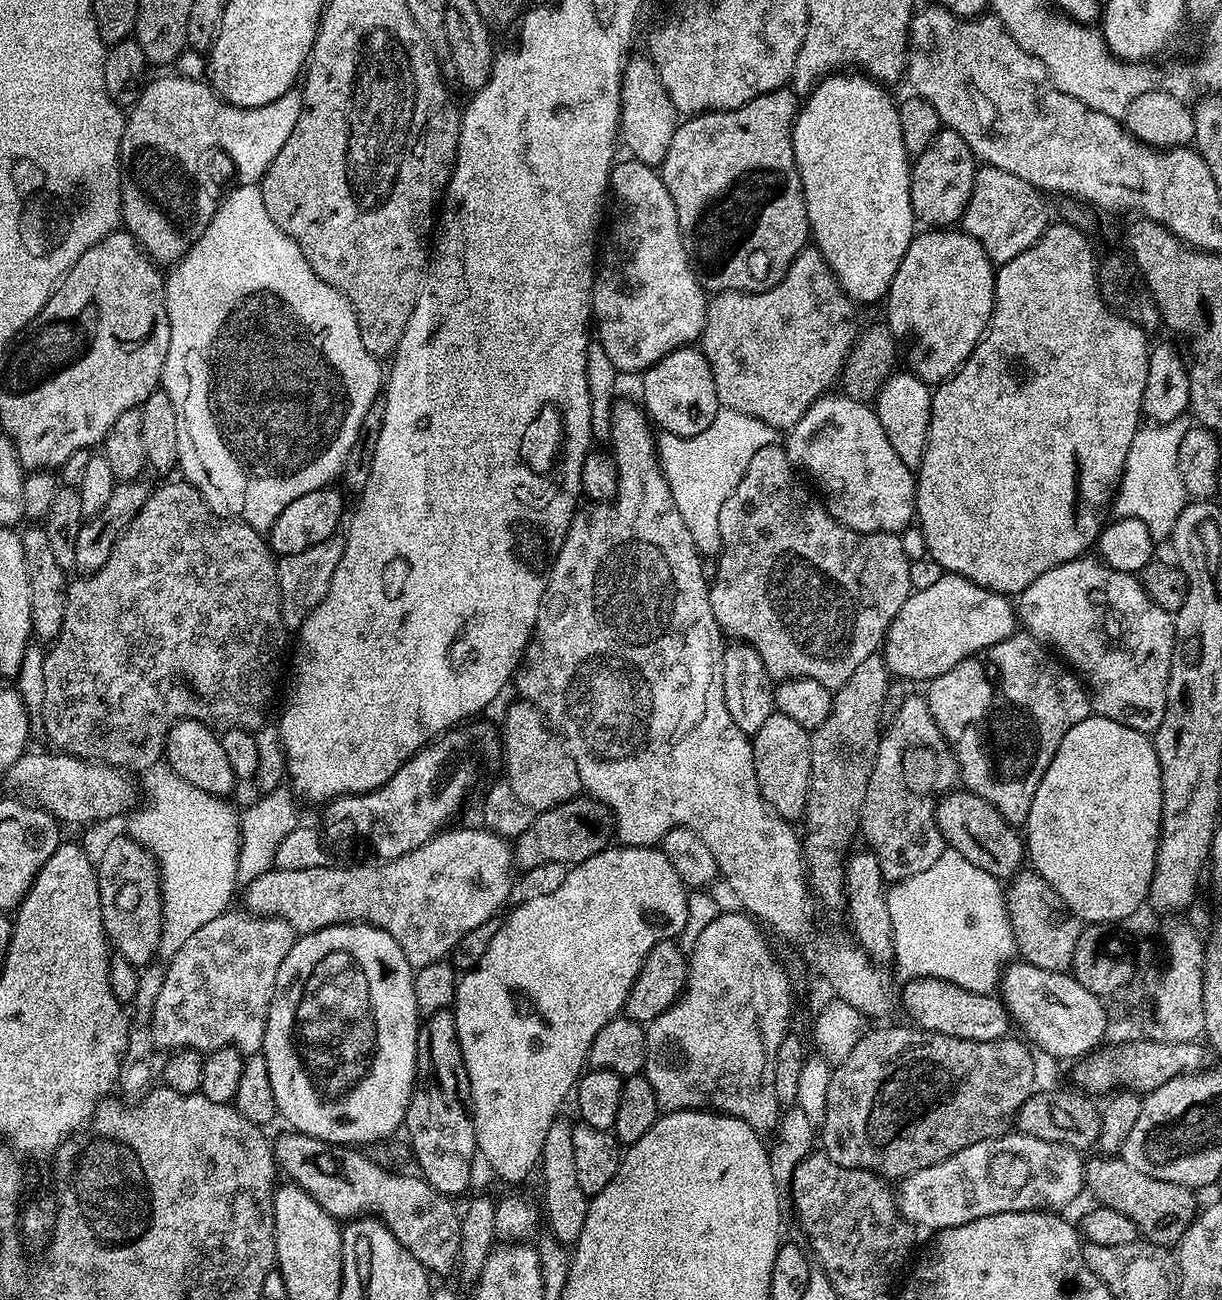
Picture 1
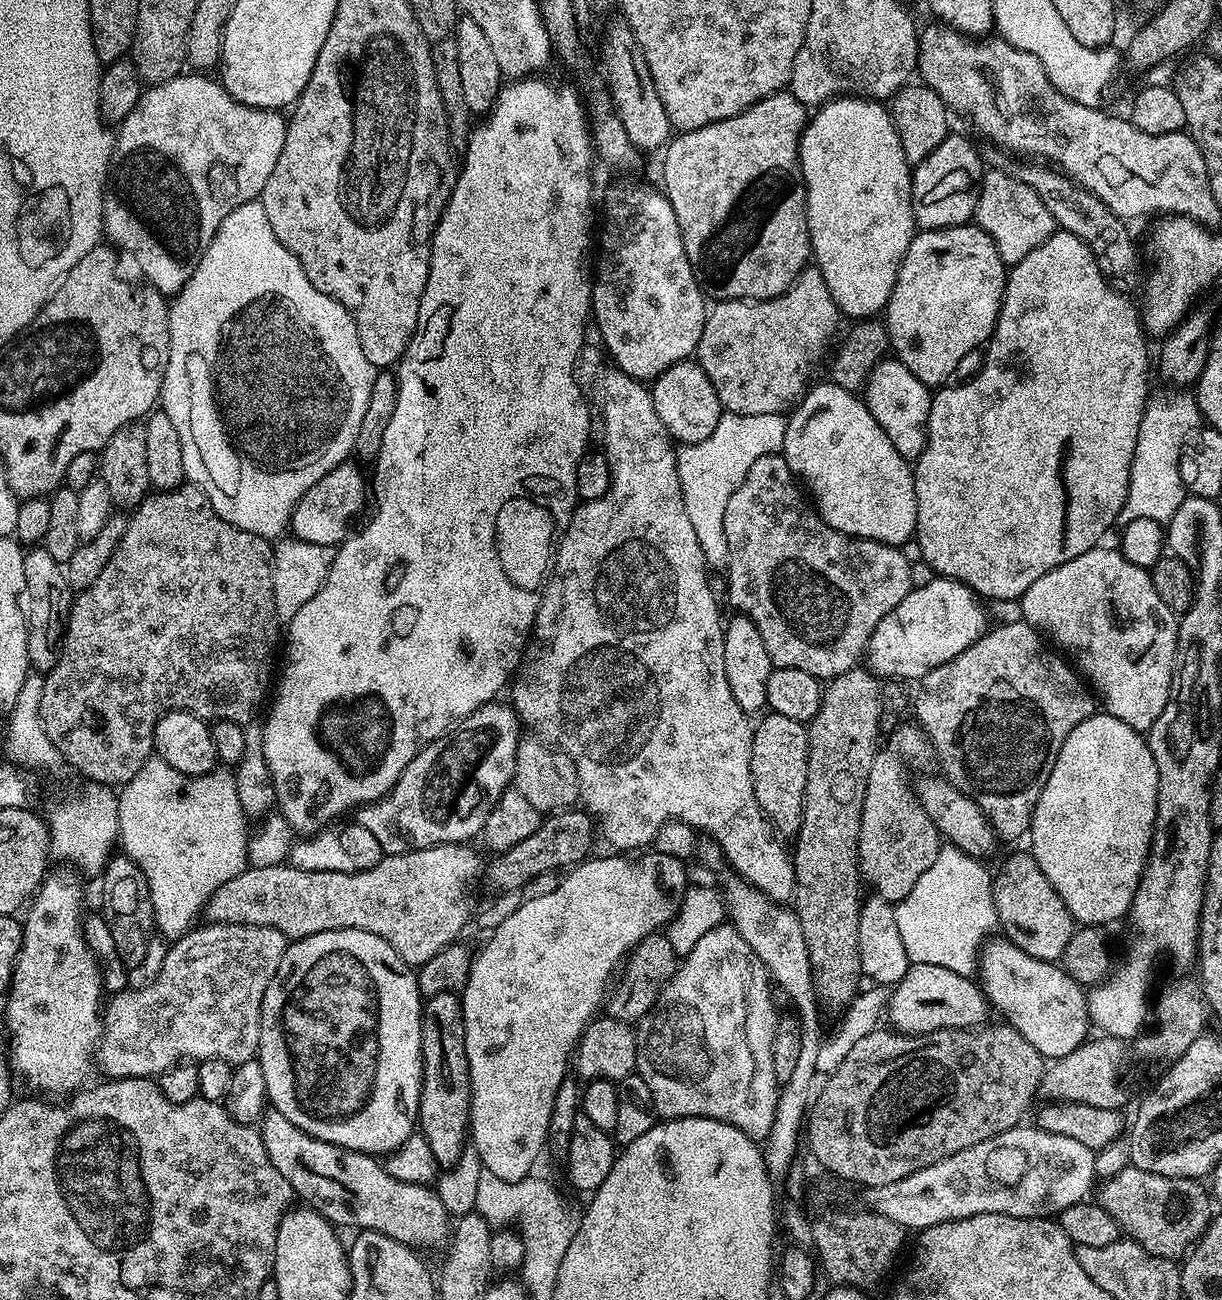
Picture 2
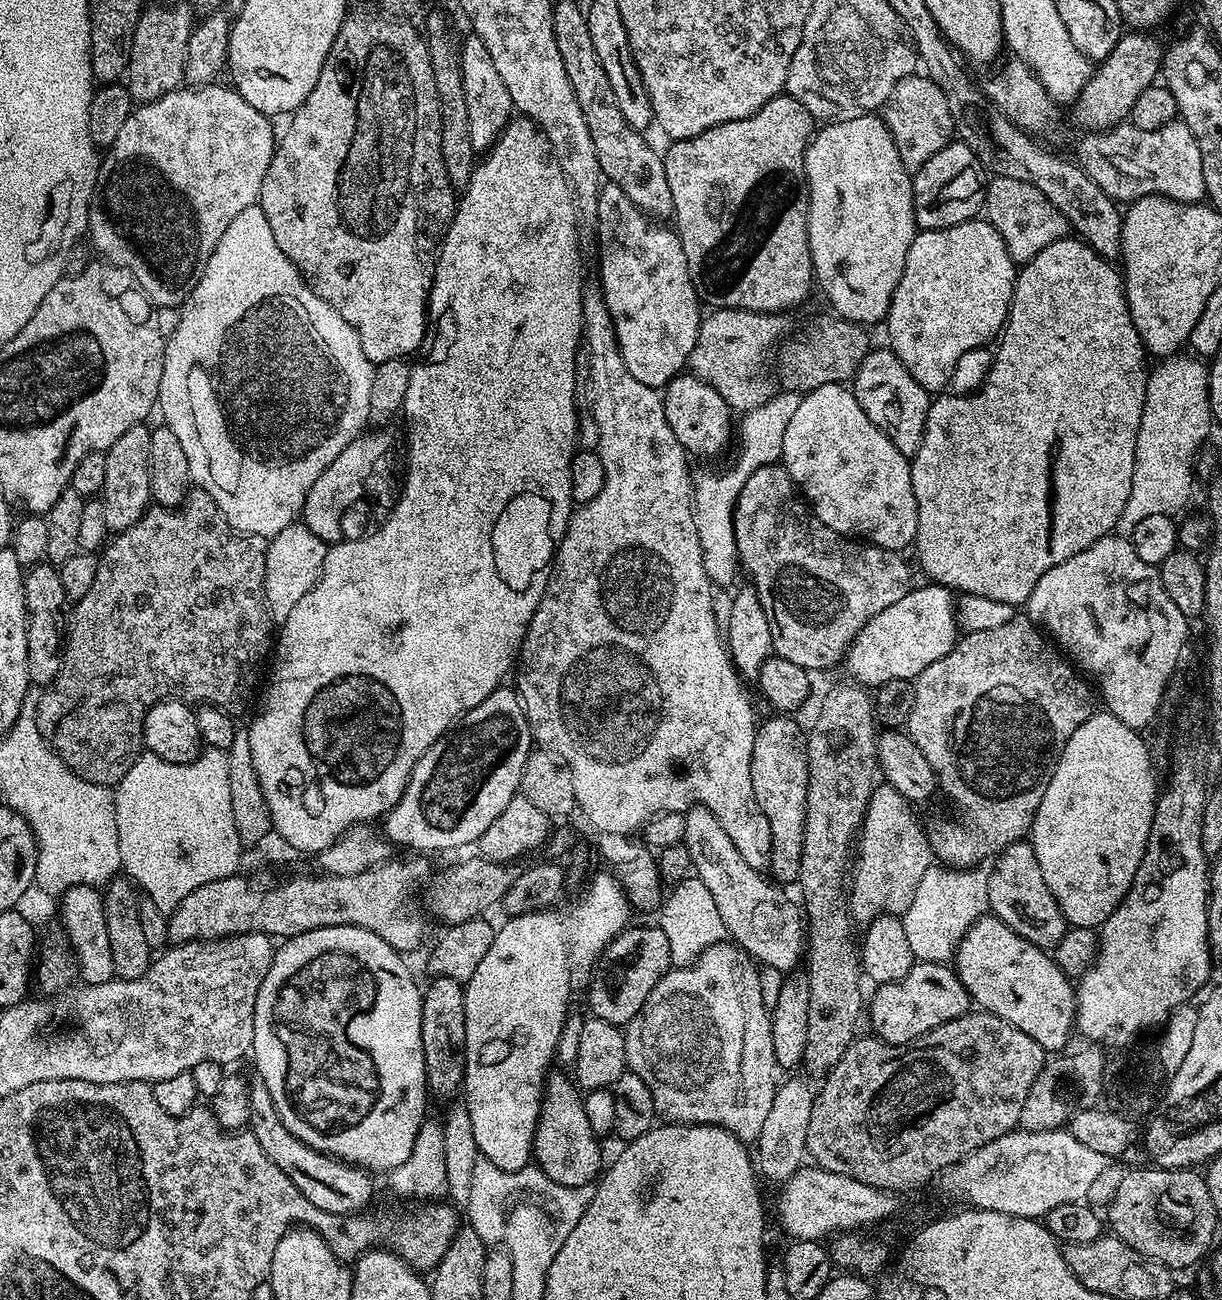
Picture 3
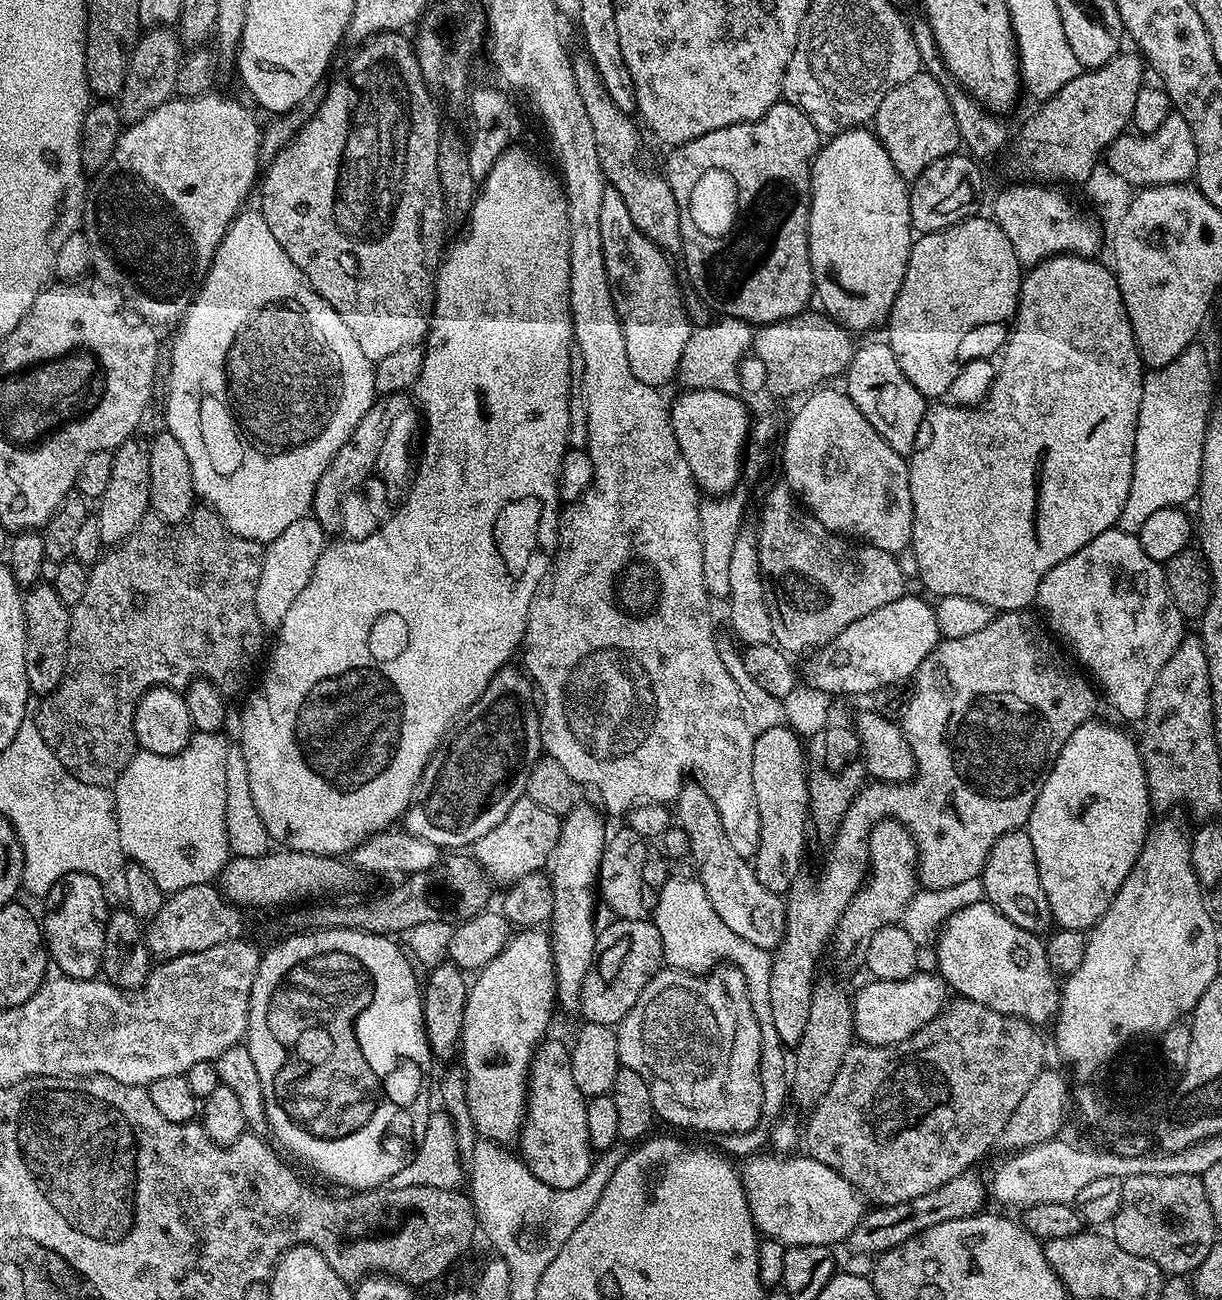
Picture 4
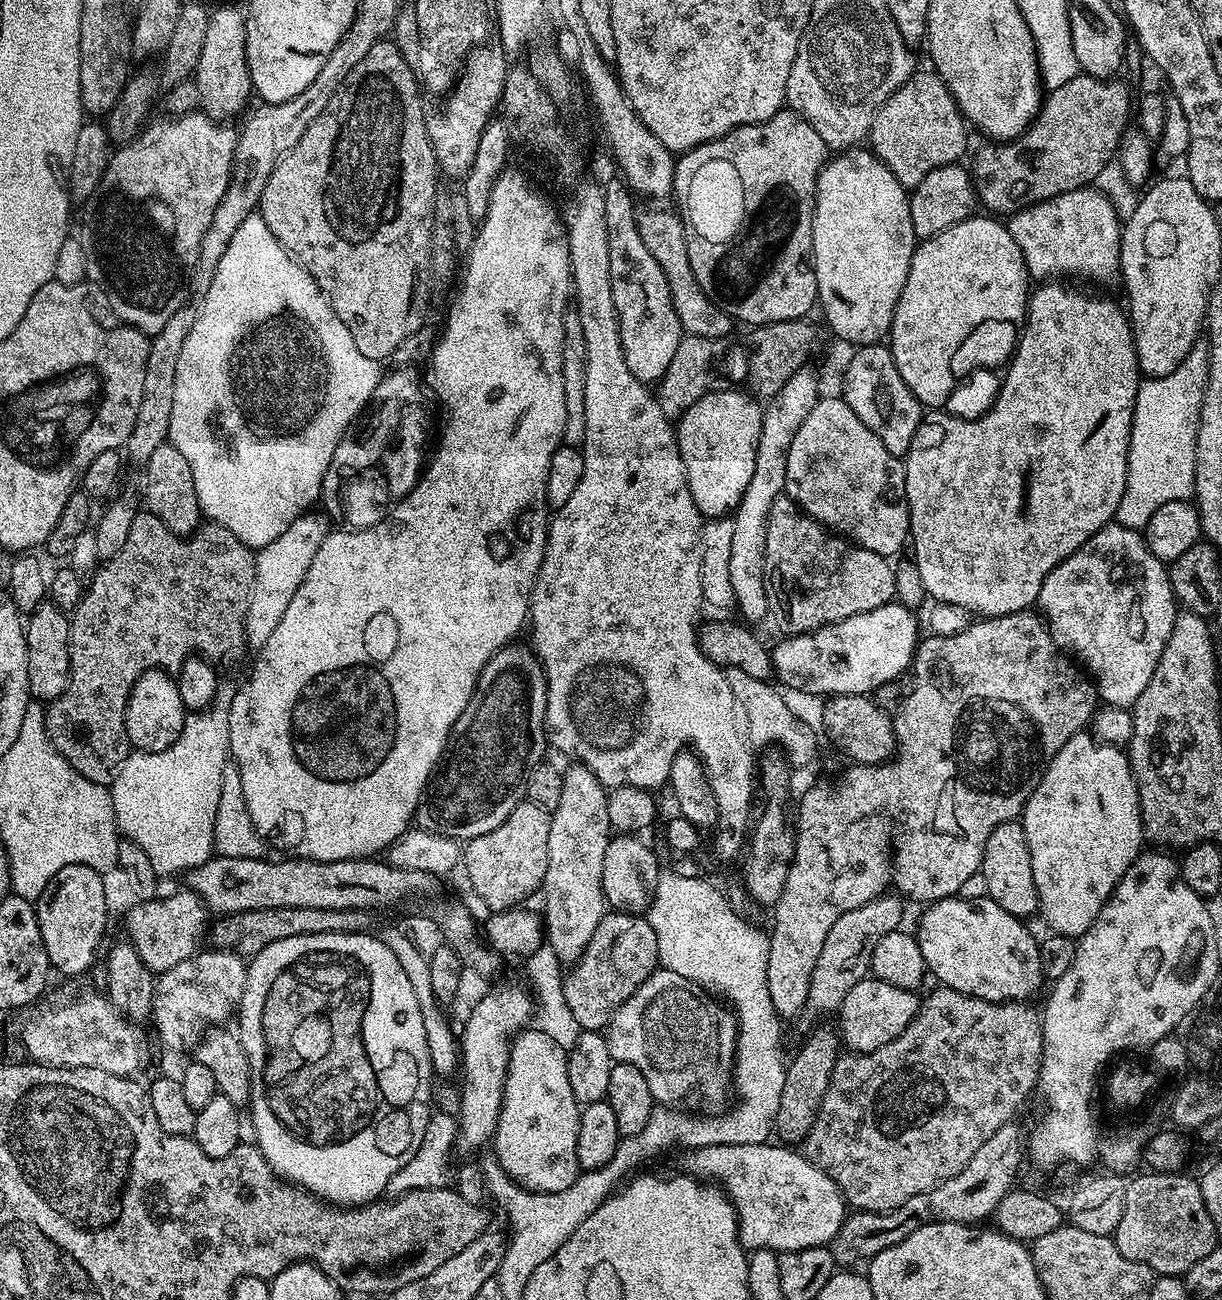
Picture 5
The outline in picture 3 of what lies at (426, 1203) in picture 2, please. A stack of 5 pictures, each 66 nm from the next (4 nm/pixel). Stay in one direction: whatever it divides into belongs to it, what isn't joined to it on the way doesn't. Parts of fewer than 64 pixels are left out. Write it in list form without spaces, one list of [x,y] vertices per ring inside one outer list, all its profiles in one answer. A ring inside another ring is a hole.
[[[253,1075],[248,1080],[248,1089],[250,1090],[250,1118],[248,1119],[248,1128],[254,1138],[258,1138],[258,1146],[266,1153],[266,1158],[298,1186],[318,1210],[326,1210],[330,1214],[342,1214],[351,1216],[359,1214],[369,1207],[372,1200],[372,1180],[363,1168],[357,1168],[354,1164],[346,1164],[343,1160],[338,1160],[334,1156],[327,1156],[324,1152],[314,1150],[306,1146],[290,1130],[286,1130],[286,1124],[282,1118],[278,1118],[278,1110],[274,1110],[274,1102],[270,1098],[270,1090],[266,1090],[266,1082],[262,1078]]]

